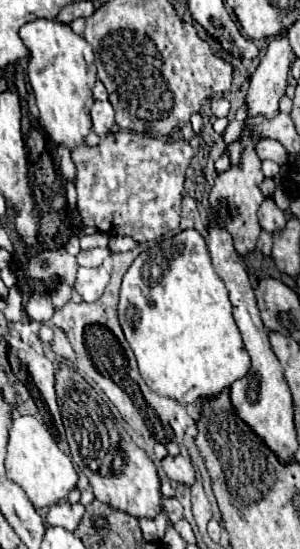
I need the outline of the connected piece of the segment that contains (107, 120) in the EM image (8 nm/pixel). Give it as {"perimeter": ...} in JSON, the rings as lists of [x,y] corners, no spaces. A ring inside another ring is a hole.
{"perimeter":[[[95,101],[93,109],[91,109],[91,119],[93,119],[93,131],[97,135],[107,135],[115,123],[111,103],[109,101]]]}

